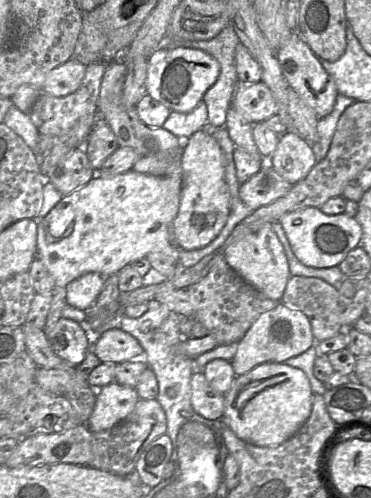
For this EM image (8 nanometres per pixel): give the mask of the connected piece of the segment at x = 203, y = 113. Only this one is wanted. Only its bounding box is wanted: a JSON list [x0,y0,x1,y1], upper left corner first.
[162,100,207,140]

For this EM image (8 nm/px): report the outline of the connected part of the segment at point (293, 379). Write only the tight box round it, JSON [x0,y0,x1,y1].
[222,363,314,447]

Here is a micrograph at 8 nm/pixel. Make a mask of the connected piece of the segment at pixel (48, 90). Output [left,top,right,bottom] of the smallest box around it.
[41,58,86,97]

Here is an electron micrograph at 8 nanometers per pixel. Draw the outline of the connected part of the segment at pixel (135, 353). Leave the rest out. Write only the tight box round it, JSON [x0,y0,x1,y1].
[91,327,144,363]

